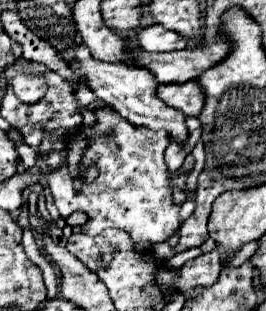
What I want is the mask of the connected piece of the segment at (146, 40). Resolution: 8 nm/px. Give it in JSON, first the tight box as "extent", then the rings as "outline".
{"extent":[137,24,185,52],"outline":[[[159,24],[141,28],[137,32],[137,42],[143,50],[149,50],[149,52],[169,52],[169,50],[185,48],[185,40],[179,34],[165,30]]]}

